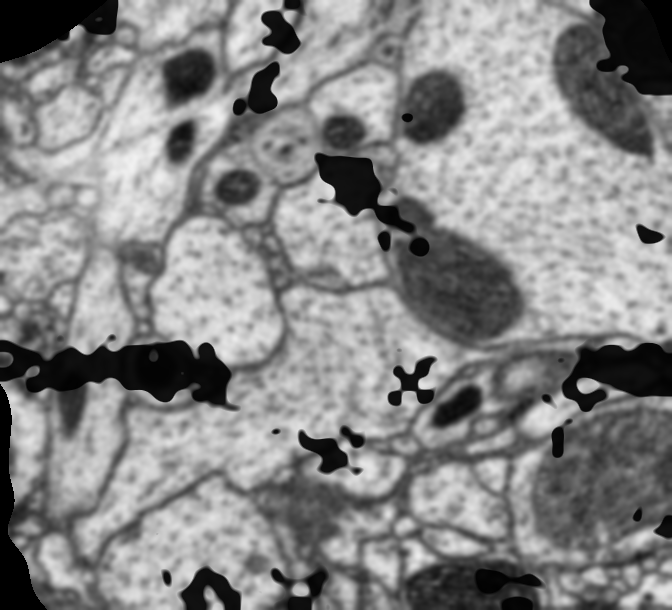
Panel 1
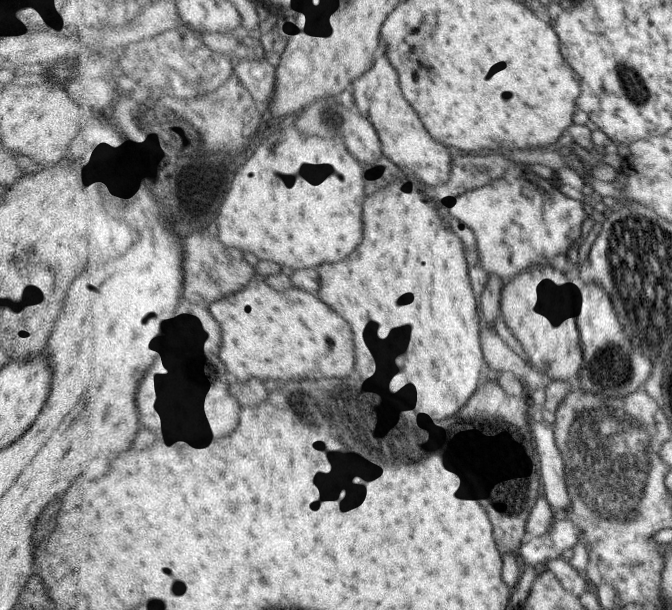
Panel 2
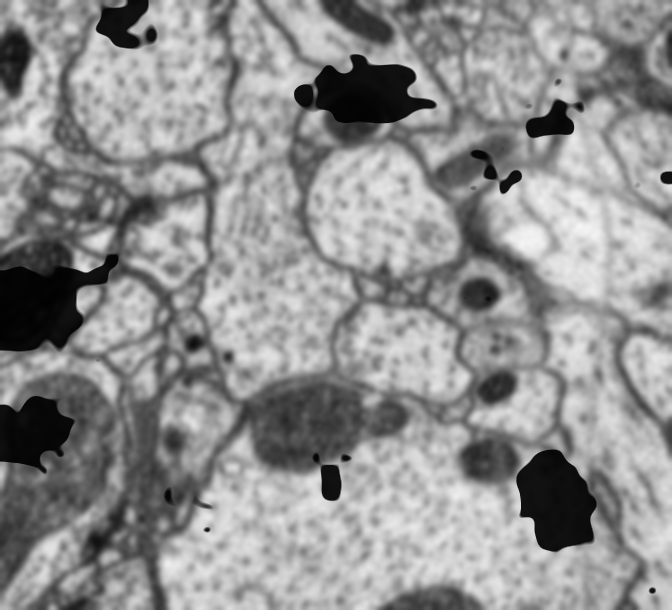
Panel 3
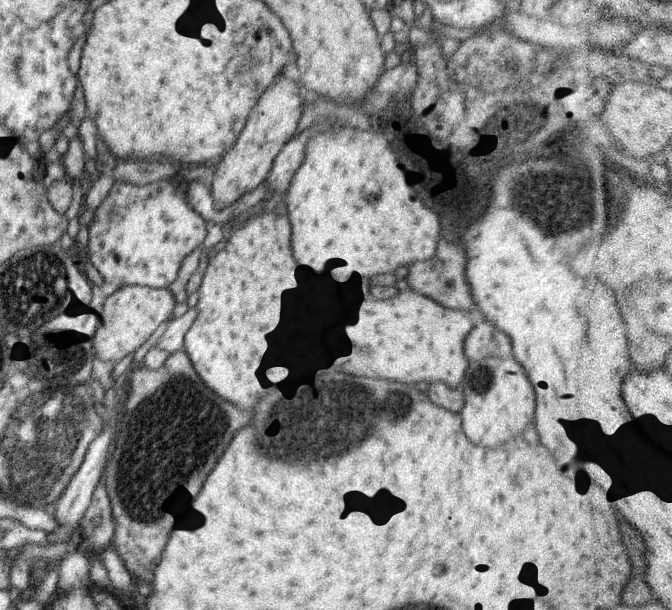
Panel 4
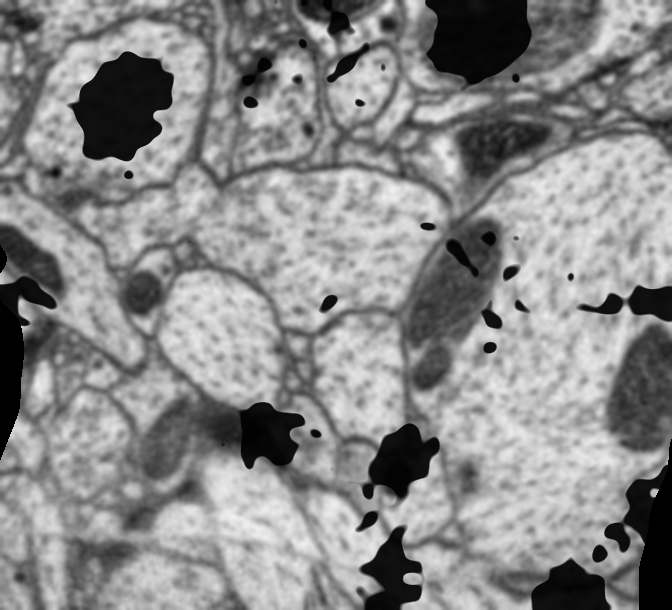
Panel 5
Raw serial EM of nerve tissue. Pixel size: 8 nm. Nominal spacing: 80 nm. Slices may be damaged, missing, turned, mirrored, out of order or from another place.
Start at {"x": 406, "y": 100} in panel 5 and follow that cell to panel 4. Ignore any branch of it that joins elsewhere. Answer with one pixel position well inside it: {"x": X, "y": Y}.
{"x": 172, "y": 341}

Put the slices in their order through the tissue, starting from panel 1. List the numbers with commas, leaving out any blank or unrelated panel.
1, 3, 5, 2, 4

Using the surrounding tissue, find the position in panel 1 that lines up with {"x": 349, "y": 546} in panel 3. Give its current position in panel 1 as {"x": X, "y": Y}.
{"x": 556, "y": 194}

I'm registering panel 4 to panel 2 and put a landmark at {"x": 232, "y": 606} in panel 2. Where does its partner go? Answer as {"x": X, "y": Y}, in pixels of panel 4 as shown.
{"x": 469, "y": 597}

